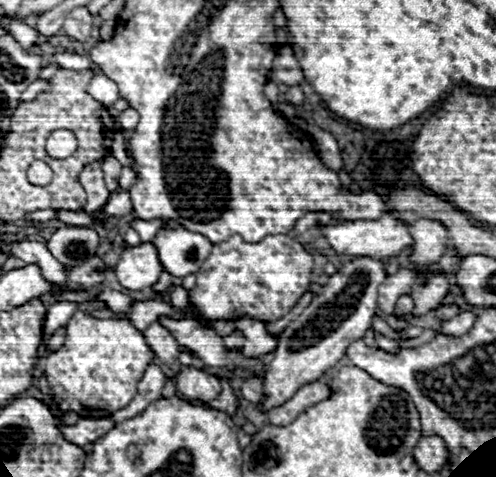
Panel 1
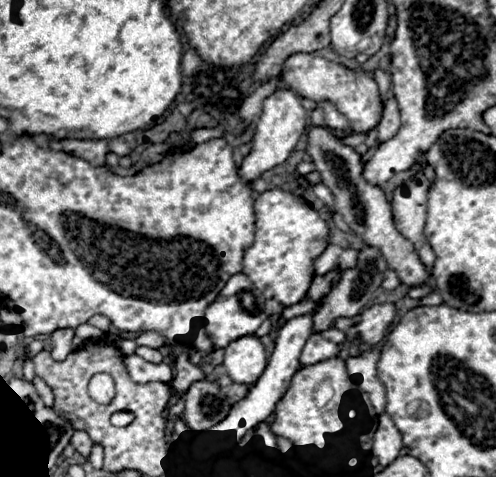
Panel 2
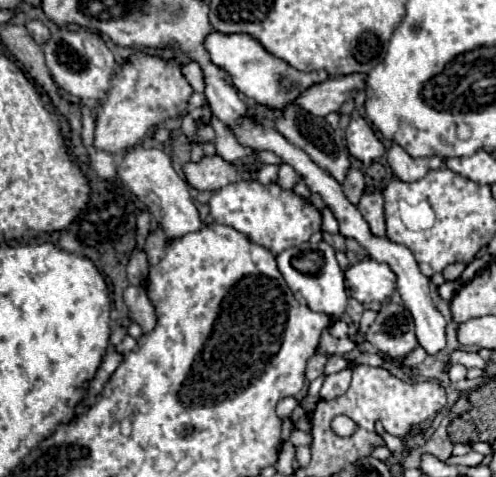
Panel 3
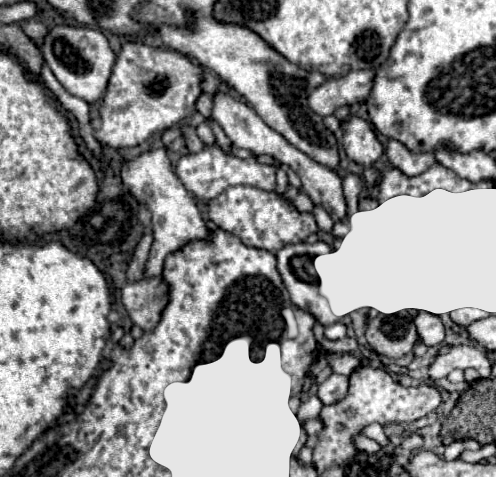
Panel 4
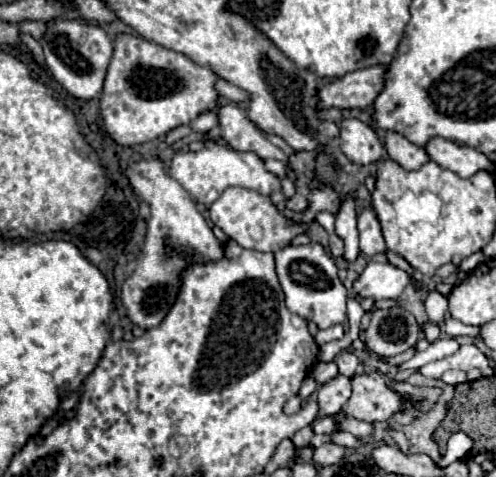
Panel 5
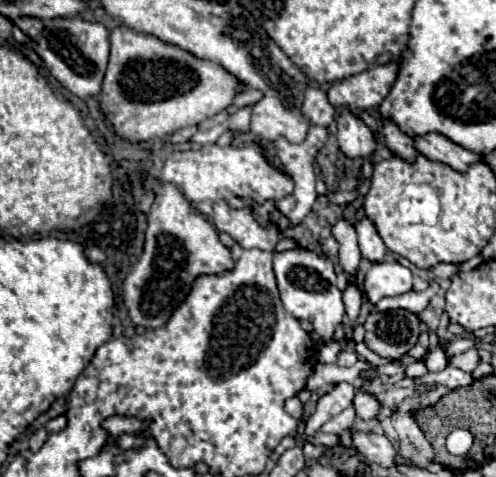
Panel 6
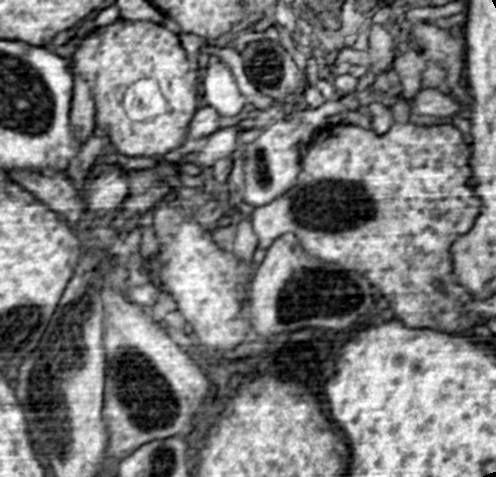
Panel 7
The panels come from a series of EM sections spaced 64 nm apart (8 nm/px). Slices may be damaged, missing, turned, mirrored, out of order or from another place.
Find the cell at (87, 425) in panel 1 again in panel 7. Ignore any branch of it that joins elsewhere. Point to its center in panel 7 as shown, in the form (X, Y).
(82, 111)

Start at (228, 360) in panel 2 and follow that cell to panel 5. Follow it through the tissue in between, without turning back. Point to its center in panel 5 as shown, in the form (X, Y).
(380, 281)

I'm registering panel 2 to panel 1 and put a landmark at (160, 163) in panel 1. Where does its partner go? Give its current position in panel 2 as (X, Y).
(150, 302)

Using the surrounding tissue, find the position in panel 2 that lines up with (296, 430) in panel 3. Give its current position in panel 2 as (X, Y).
(81, 343)

